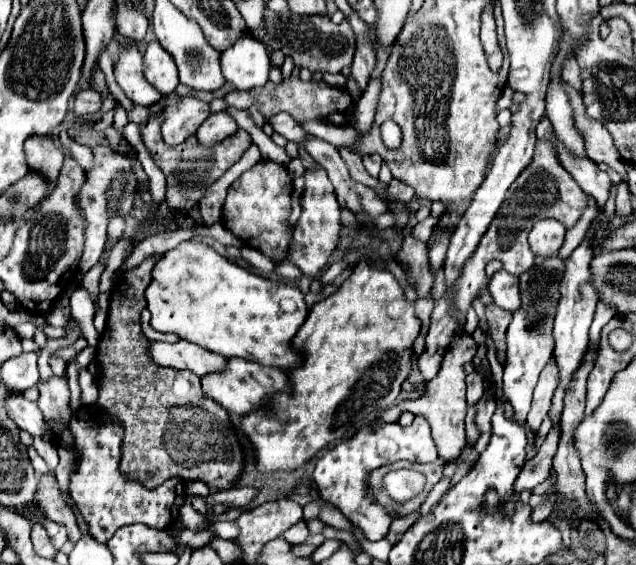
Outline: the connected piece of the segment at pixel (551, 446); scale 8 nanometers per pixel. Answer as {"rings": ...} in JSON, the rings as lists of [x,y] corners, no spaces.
{"rings":[[[561,426],[559,428],[551,428],[545,442],[541,444],[541,450],[539,454],[525,462],[519,478],[515,480],[515,492],[519,496],[519,492],[527,486],[527,488],[535,488],[537,484],[545,482],[549,470],[551,470],[551,462],[553,462],[553,456],[557,452],[557,444],[559,444],[559,436],[561,436]]]}

